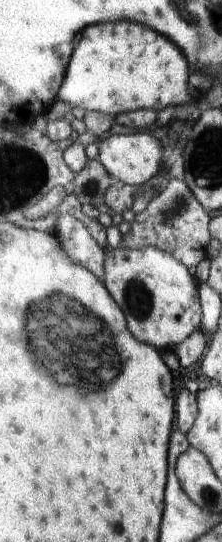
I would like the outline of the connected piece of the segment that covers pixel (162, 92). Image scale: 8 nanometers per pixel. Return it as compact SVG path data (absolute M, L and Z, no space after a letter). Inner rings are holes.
M115 20L99 23L83 29L81 43L73 50L65 77L56 93L56 101L63 101L81 109L105 112L116 116L131 110L153 110L159 112L165 107L187 105L194 101L187 89L190 67L178 46L154 29L129 20Z

